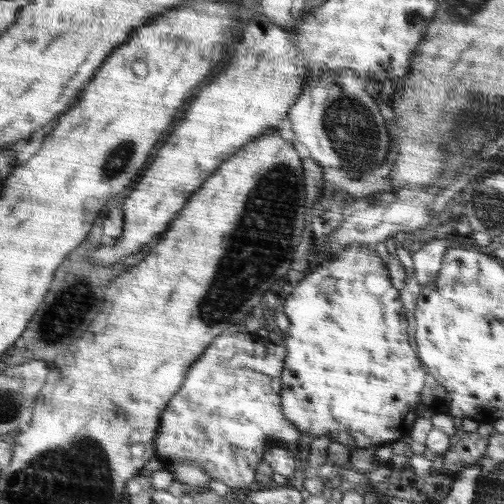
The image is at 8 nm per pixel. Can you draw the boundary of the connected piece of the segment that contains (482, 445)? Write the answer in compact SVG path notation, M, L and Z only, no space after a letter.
M480 422L476 432L464 432L464 435L455 438L454 446L443 455L442 471L454 476L466 466L479 464L488 449L490 436L494 432L490 422Z

